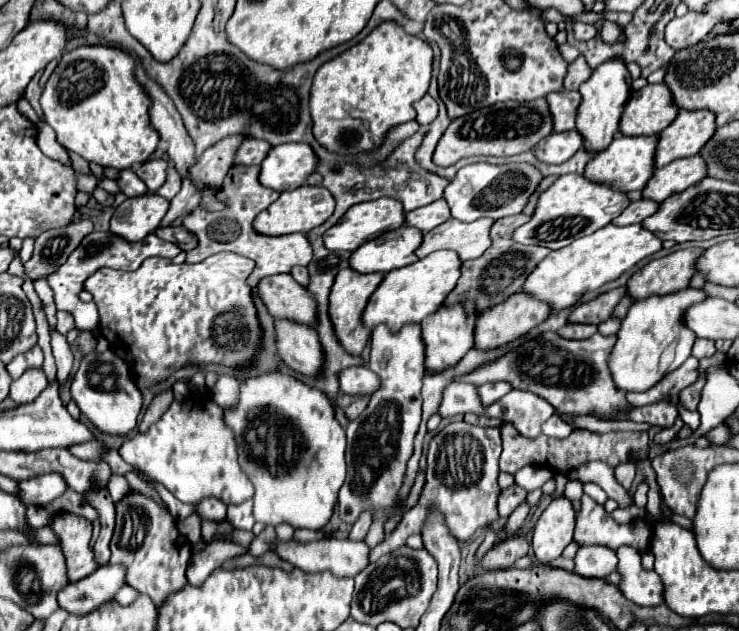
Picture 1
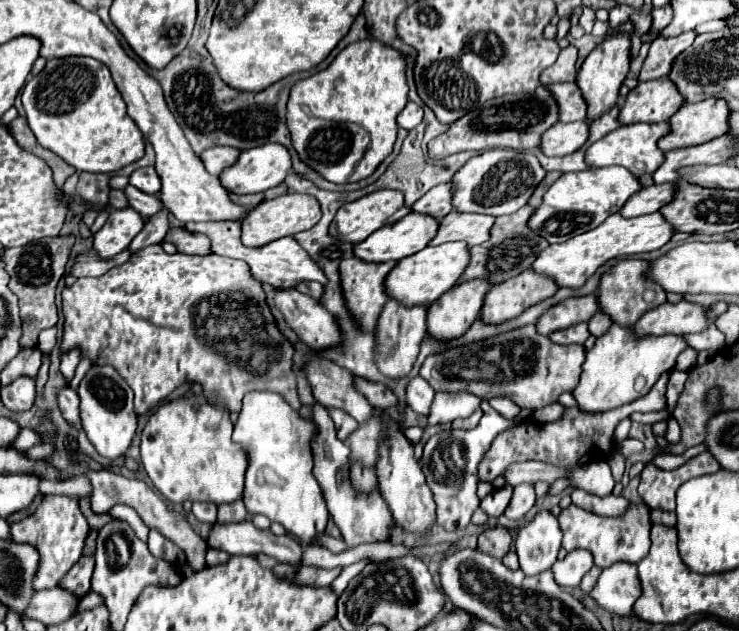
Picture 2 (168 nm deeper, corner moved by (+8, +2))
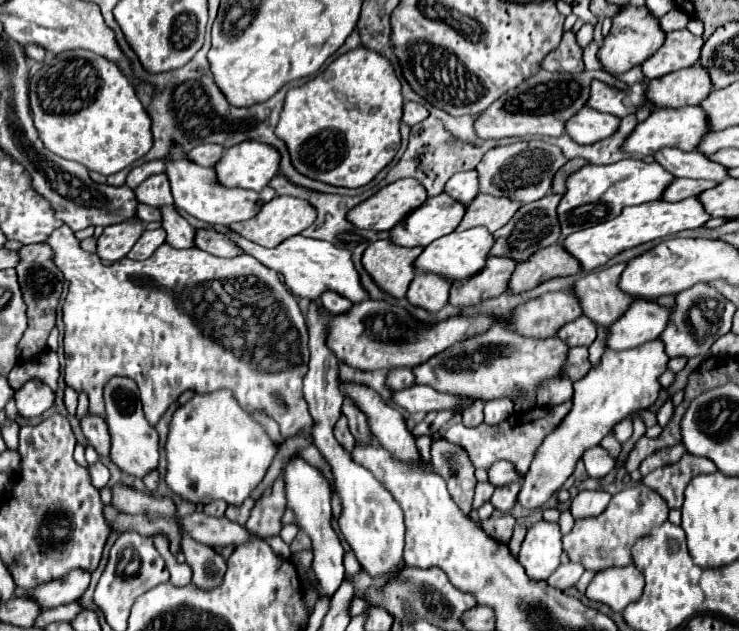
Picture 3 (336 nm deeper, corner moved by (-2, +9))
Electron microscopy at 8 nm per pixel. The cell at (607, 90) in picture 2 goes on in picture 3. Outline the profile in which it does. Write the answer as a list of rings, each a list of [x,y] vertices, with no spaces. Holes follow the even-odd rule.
[[[628,4],[614,16],[612,28],[604,38],[602,48],[598,50],[598,60],[608,74],[620,76],[630,68],[642,64],[644,60],[648,60],[662,46],[662,42],[664,42],[664,32],[660,30],[658,20],[648,12],[648,8],[638,8]]]

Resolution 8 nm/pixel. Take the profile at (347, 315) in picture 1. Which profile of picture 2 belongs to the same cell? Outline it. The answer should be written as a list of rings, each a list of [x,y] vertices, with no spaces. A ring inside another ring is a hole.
[[[350,257],[340,263],[342,289],[348,309],[364,331],[372,331],[376,327],[380,311],[388,301],[384,279],[394,265],[396,261],[368,263],[358,257]]]

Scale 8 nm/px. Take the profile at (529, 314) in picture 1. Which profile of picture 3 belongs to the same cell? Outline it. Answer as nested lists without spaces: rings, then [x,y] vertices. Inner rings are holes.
[[[554,244],[550,248],[538,250],[534,256],[530,256],[530,260],[520,262],[508,282],[508,290],[514,294],[526,292],[546,280],[572,276],[578,272],[580,272],[578,260],[574,260],[566,250],[562,250],[560,244]]]

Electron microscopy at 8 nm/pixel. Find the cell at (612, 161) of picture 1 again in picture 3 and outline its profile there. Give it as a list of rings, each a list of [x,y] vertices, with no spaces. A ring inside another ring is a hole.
[[[686,106],[686,108],[662,108],[662,110],[652,110],[652,114],[644,120],[638,122],[636,128],[626,136],[622,142],[622,152],[628,152],[634,158],[644,158],[644,156],[654,156],[658,150],[674,146],[686,152],[692,152],[698,148],[700,138],[708,134],[708,124],[706,124],[706,114],[698,106]]]

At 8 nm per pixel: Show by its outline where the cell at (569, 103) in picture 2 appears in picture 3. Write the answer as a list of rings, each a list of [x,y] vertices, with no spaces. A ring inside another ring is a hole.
[[[592,80],[590,98],[586,102],[588,108],[594,108],[598,112],[608,112],[618,118],[636,112],[636,108],[642,104],[648,104],[646,86],[632,84],[628,90],[618,90],[600,80]]]

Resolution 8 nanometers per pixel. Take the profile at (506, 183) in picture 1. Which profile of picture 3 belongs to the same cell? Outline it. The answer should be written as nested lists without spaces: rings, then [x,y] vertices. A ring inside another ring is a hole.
[[[526,140],[508,146],[496,146],[488,150],[482,158],[484,160],[476,168],[480,180],[480,192],[498,198],[506,196],[510,200],[518,200],[520,204],[544,198],[550,192],[552,176],[558,172],[560,166],[566,164],[562,152],[544,140]]]

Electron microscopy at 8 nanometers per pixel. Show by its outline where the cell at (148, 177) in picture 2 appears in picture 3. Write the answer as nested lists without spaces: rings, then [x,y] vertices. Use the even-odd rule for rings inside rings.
[[[154,174],[146,178],[136,190],[136,198],[144,204],[150,204],[154,208],[160,208],[164,204],[172,204],[172,194],[170,194],[170,184],[166,174]]]

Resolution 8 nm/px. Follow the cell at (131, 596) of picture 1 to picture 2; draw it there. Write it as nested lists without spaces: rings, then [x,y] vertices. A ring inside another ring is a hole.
[[[90,591],[90,593],[78,603],[76,613],[82,613],[82,611],[88,611],[88,609],[94,609],[96,605],[102,605],[102,603],[100,603],[100,597],[98,597],[94,591]]]

